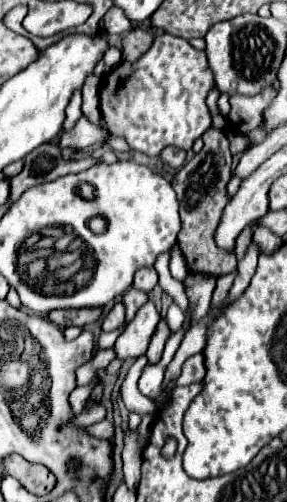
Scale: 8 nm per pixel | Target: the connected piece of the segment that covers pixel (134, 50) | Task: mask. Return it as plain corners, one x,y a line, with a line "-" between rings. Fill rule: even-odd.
130,30
122,42
122,62
136,62
144,52
148,52
154,38
156,36
146,30

